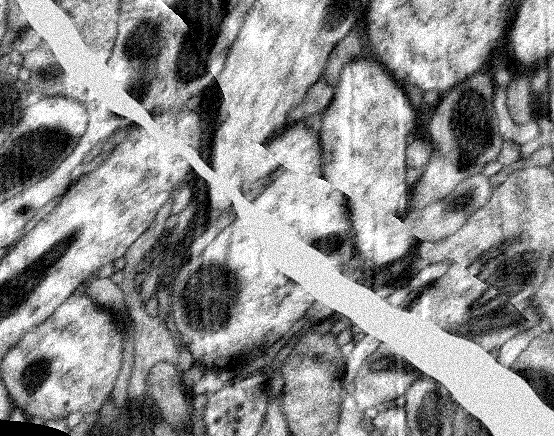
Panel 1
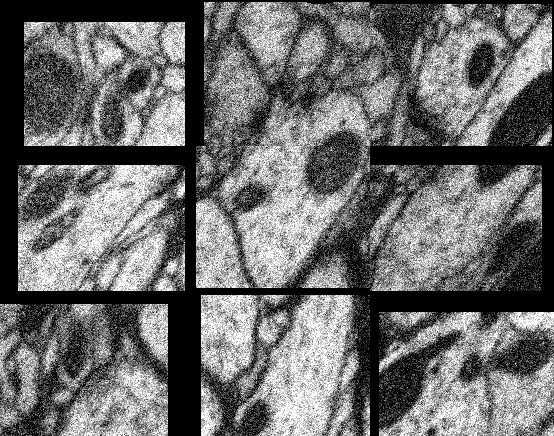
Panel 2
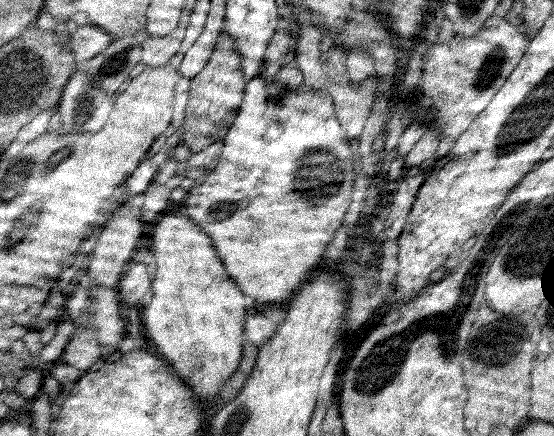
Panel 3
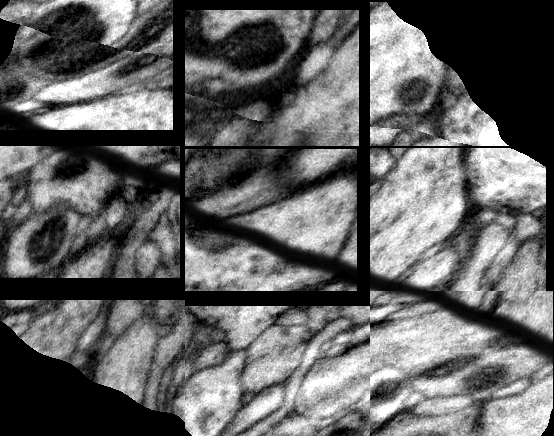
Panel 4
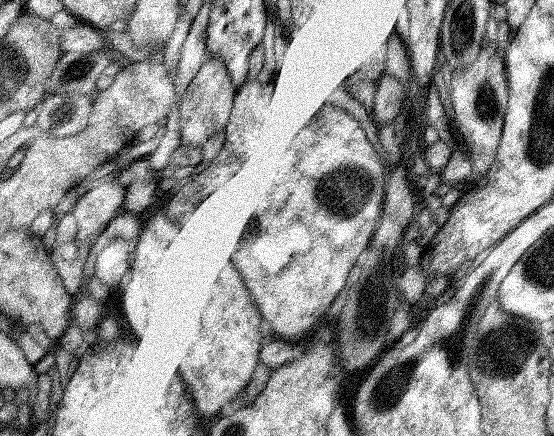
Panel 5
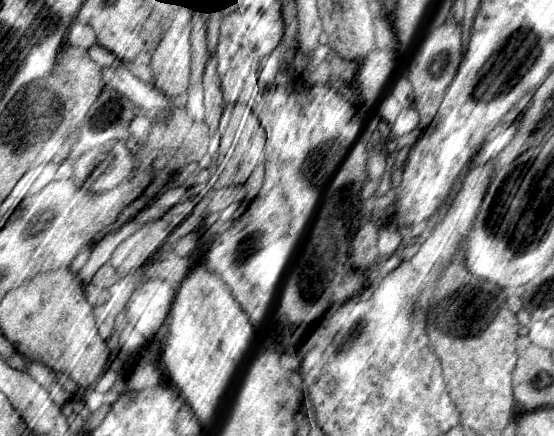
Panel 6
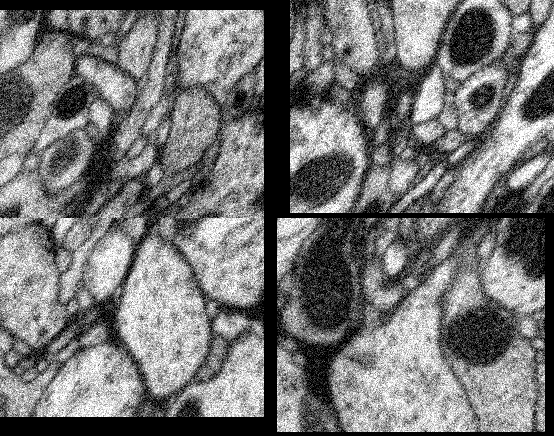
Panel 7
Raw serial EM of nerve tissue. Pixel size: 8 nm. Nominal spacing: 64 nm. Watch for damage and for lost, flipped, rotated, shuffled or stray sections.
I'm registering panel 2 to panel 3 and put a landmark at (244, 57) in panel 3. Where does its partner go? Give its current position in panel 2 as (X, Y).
(258, 71)

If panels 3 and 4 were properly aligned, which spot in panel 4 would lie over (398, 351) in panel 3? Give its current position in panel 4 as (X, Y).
(231, 37)

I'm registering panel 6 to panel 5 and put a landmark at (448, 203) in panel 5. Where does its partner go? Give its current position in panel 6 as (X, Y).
(399, 156)

